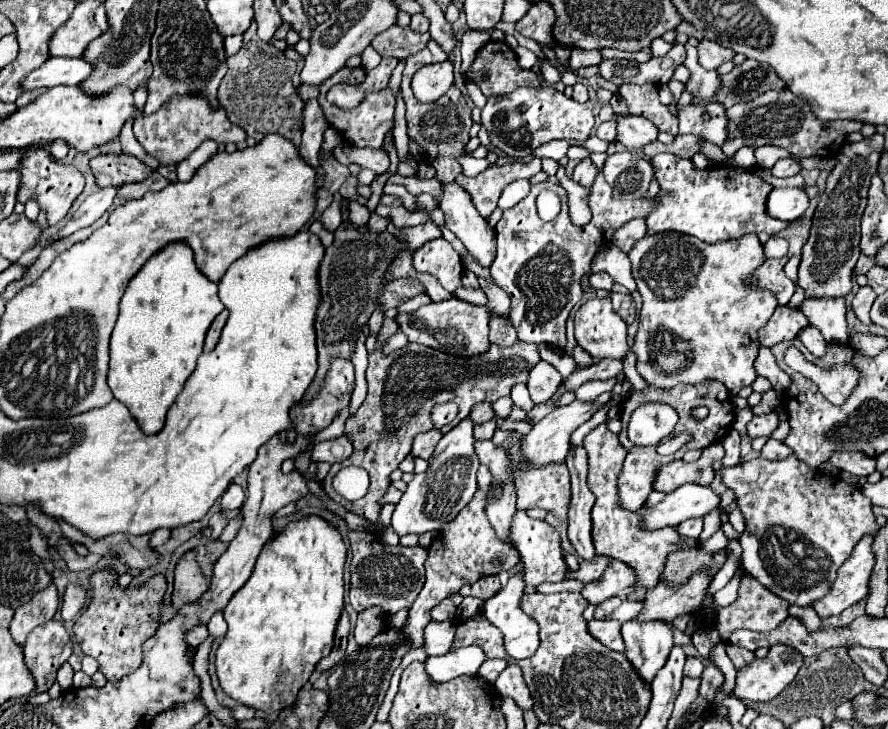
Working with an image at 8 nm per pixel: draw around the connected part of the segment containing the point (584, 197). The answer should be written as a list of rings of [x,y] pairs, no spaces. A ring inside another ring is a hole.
[[[564,167],[558,169],[556,173],[556,179],[560,181],[560,185],[566,189],[568,193],[568,207],[570,207],[570,221],[574,225],[586,225],[592,217],[592,211],[590,211],[590,205],[588,205],[588,195],[590,195],[590,189],[584,188],[572,179],[566,177],[564,173]]]

